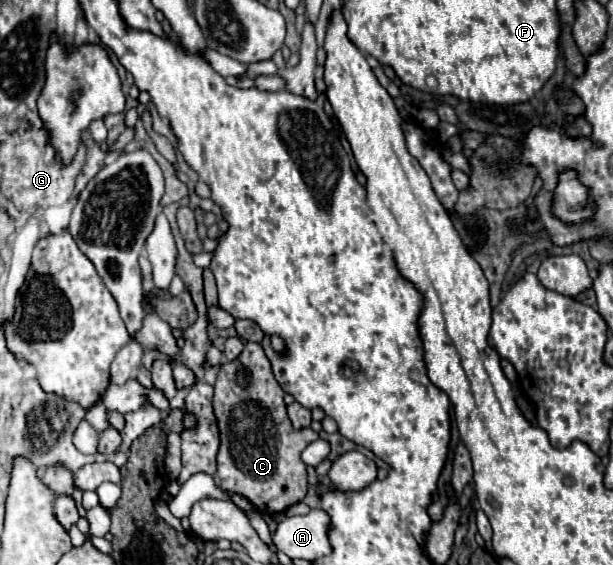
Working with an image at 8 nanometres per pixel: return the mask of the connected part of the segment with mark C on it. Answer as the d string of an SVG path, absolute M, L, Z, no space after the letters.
M245 343L243 353L229 363L223 363L217 375L215 383L215 397L213 397L213 413L217 415L219 435L221 435L221 447L217 453L217 477L219 485L225 491L239 493L241 497L249 499L251 505L267 515L283 513L287 507L303 501L307 495L307 469L301 461L301 451L315 439L319 439L319 433L315 433L311 427L295 431L289 423L285 403L283 403L283 389L273 377L271 363L261 347L261 343Z

